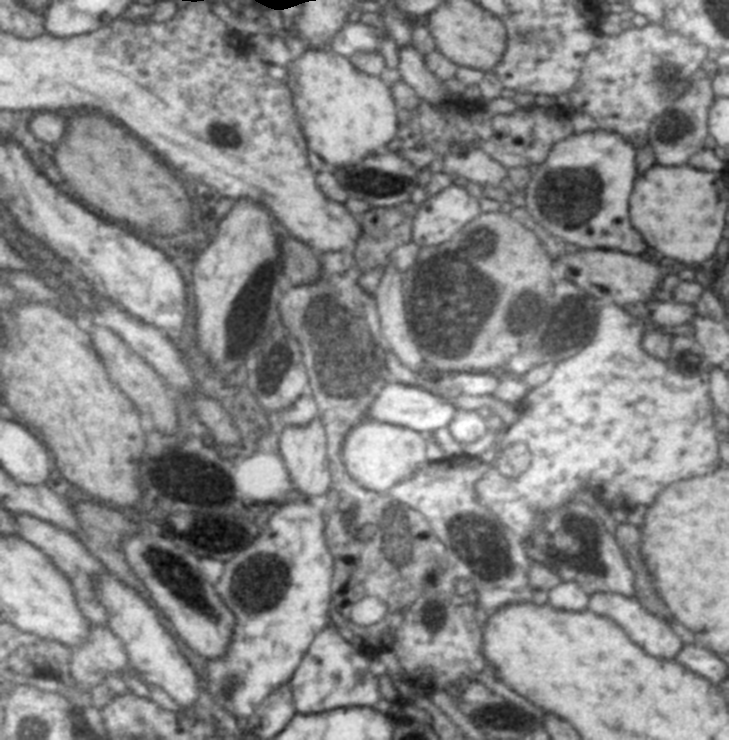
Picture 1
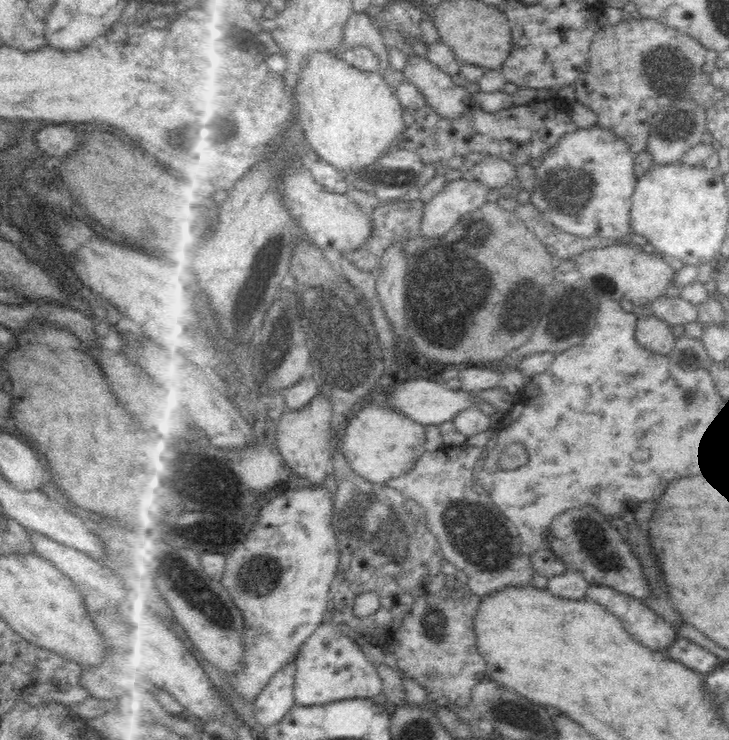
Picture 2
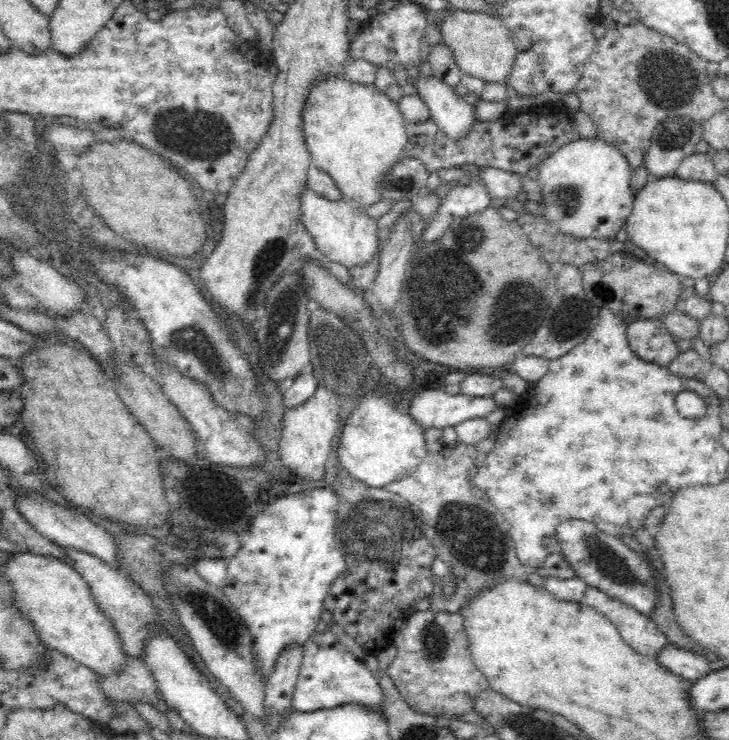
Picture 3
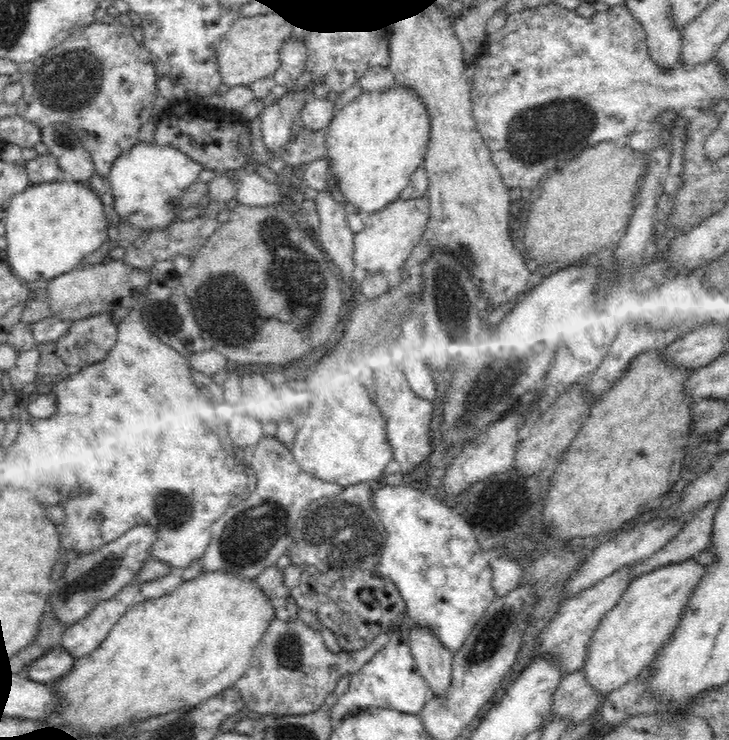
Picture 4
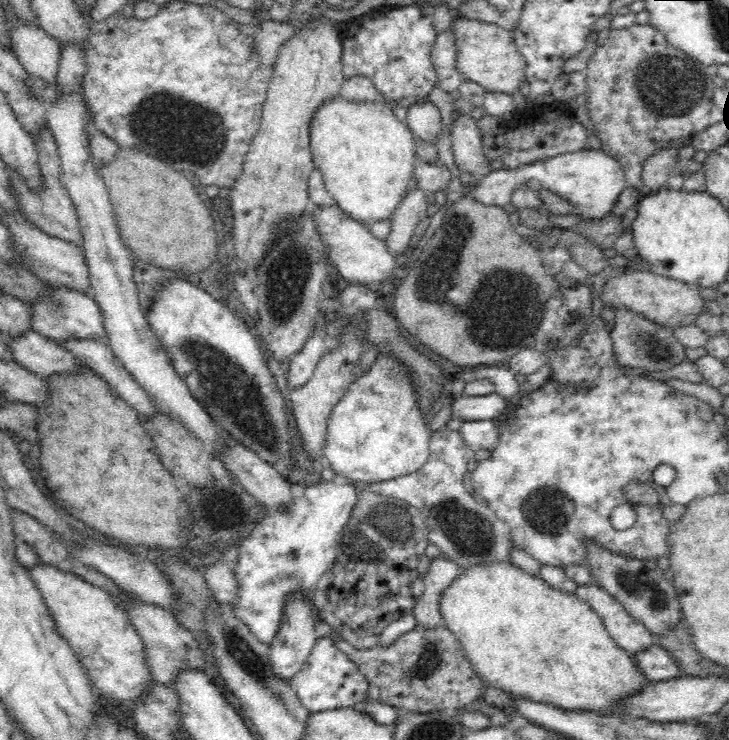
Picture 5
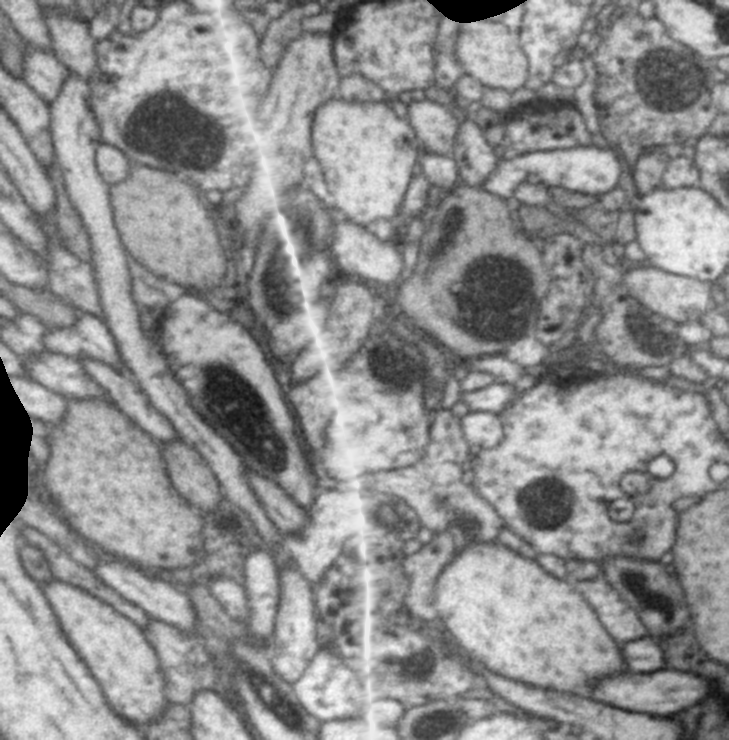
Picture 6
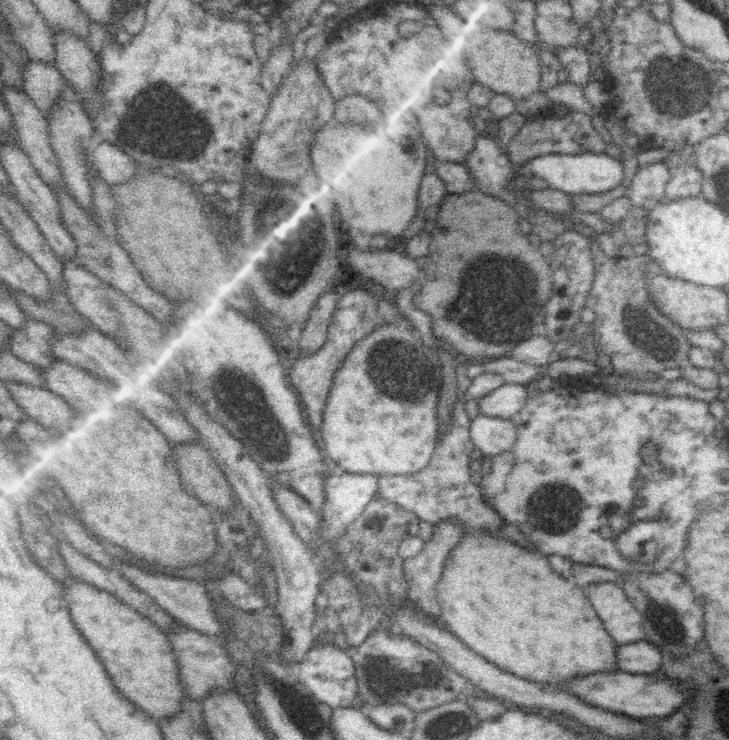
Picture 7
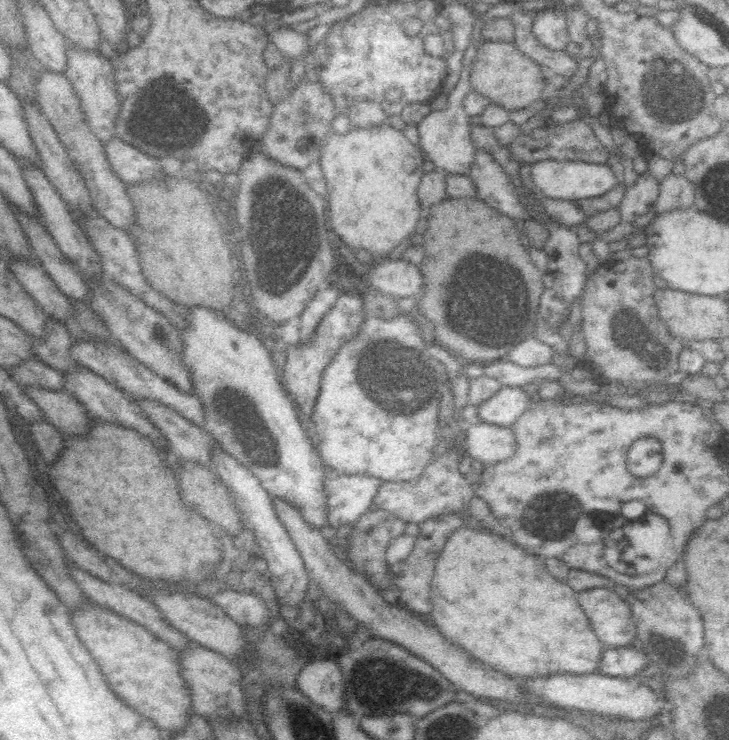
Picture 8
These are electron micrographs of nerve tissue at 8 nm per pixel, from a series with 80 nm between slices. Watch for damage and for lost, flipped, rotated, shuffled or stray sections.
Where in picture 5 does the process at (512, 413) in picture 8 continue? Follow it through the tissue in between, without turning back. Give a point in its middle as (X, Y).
(492, 407)

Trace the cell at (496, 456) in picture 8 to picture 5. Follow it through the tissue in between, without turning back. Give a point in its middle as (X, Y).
(481, 436)

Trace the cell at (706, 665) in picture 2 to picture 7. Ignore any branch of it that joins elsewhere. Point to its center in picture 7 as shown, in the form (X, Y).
(642, 658)

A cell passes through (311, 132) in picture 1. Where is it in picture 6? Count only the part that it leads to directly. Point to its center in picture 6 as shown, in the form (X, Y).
(367, 155)

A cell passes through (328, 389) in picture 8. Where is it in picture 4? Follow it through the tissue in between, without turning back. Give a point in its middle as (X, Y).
(343, 441)

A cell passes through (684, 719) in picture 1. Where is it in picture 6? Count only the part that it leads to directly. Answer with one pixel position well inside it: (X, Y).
(505, 611)

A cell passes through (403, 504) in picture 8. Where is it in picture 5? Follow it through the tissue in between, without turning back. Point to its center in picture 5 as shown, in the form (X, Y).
(464, 527)

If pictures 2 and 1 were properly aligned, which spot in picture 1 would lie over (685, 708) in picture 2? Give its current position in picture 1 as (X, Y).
(684, 715)

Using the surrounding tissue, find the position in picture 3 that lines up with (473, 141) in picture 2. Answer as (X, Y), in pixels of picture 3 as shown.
(472, 148)

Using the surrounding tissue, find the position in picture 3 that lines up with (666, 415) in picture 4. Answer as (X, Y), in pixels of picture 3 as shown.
(54, 413)

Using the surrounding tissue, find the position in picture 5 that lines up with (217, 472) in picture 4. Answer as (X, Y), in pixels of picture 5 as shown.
(503, 470)

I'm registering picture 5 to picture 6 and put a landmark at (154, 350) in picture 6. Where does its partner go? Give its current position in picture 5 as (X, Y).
(152, 342)

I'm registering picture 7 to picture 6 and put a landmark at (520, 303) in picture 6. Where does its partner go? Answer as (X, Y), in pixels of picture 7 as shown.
(527, 306)

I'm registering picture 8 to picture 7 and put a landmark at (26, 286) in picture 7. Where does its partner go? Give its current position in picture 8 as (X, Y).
(31, 281)

